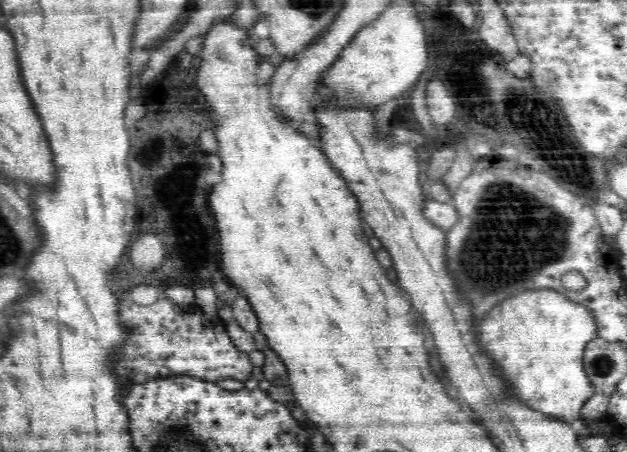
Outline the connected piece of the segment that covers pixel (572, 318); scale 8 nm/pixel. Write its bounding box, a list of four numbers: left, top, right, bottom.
[481,288,598,425]

